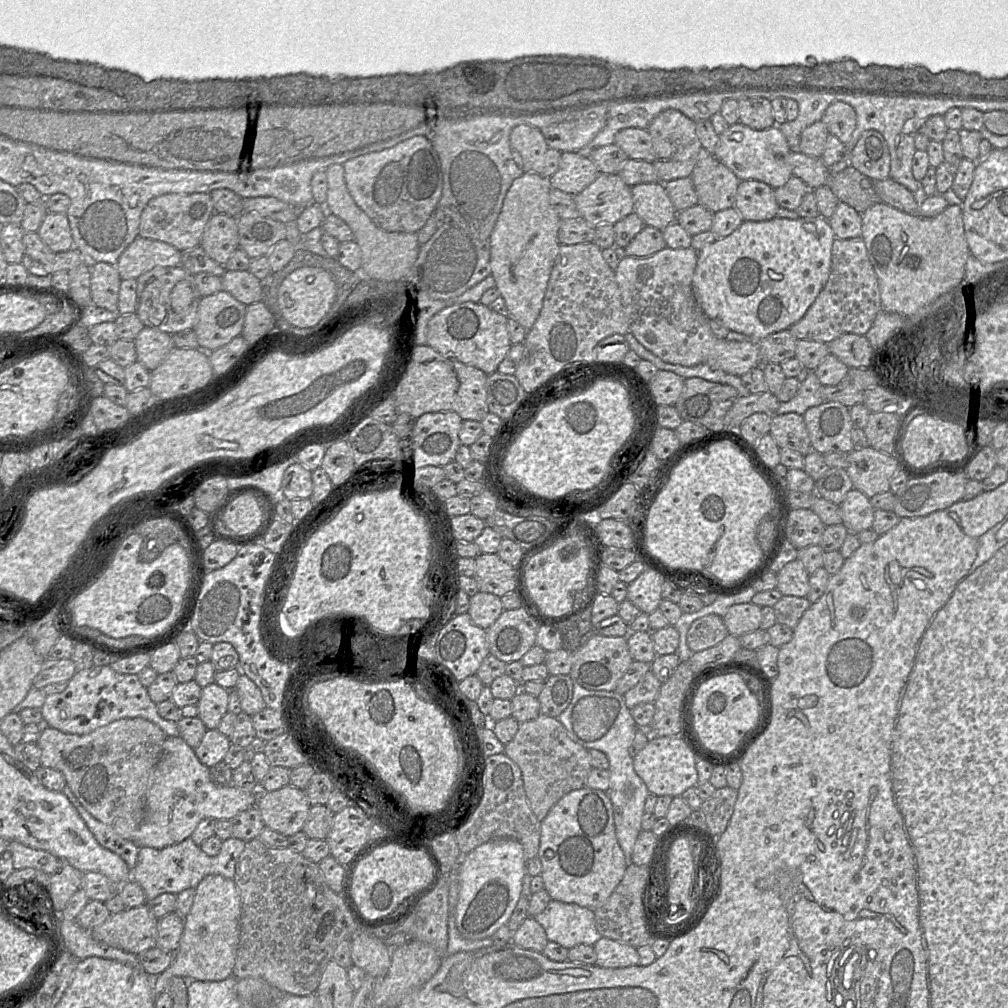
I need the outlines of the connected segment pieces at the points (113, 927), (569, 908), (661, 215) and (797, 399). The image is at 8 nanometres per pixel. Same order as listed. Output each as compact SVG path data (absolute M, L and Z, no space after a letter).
M145 904L110 914L103 924L92 928L92 936L100 943L138 956L156 947L157 922Z
M551 899L545 910L534 918L544 928L549 941L556 942L567 949L579 944L593 946L602 937L595 925L594 910L574 903Z
M661 182L641 183L631 187L634 212L647 226L660 231L676 222L678 211L672 204L664 184Z
M809 370L805 380L800 383L796 395L788 402L779 403L779 407L776 411L776 414L780 415L793 412L803 416L804 413L811 407L818 406L825 402L832 402L832 401L823 401L823 397L820 395L821 386L822 384L819 382L814 370Z

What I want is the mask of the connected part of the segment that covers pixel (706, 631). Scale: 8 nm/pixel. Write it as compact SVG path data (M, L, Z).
M708 614L692 622L687 633L687 644L693 652L717 645L729 634L723 617Z

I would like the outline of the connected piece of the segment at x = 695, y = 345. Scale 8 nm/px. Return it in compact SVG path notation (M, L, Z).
M666 247L645 258L626 256L615 270L629 332L662 361L692 367L706 364L713 369L741 376L760 365L757 341L729 341L714 335L710 319L698 305L692 280L698 251Z

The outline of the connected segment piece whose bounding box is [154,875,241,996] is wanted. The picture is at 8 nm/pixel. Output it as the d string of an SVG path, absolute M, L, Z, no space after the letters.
M221 875L205 876L195 888L195 897L192 907L184 918L184 929L180 944L174 952L174 960L171 966L154 978L156 983L156 996L166 991L168 981L174 977L182 977L186 980L220 981L232 975L235 965L237 949L240 940L241 901L240 894L234 879Z

